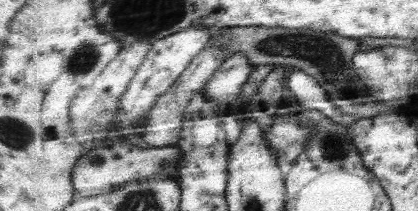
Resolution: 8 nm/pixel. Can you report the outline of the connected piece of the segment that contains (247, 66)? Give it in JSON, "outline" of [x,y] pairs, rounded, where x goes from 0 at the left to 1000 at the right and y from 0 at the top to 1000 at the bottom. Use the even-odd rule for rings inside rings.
{"outline":[[[589,256],[550,261],[483,436],[493,436],[498,474],[553,498],[569,450],[579,450],[584,403],[608,322],[610,308]]]}

